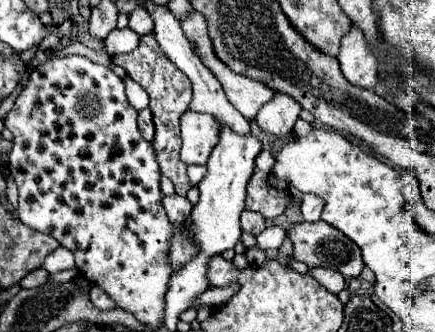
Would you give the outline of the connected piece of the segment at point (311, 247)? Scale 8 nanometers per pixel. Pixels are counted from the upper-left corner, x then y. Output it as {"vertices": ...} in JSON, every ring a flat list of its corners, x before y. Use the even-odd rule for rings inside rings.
{"vertices":[[318,220,314,224,310,224,310,222,292,224,288,228,286,236,292,240,292,246,294,246,292,256,298,262,304,262,308,268,316,268,316,266,330,268,330,270,340,272,344,278,356,278,356,276,360,276,360,272,364,268,360,248,352,240,348,240,348,236,344,236,340,230,326,224,324,220],[310,228,314,228,314,230,310,230]]}

